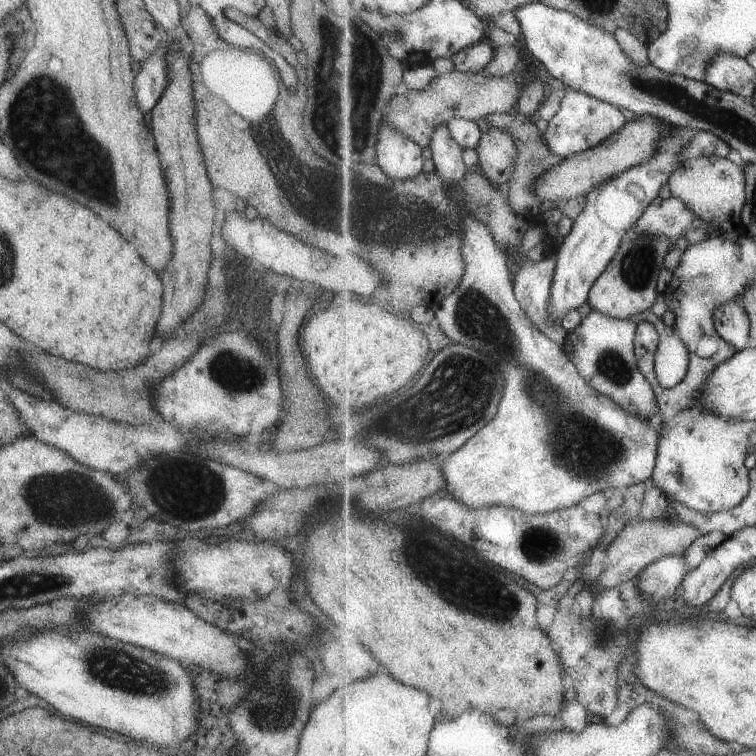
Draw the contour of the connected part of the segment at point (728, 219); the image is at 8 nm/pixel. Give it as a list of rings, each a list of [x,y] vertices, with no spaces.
[[[707,156],[687,160],[669,182],[673,196],[680,197],[690,205],[694,214],[712,222],[719,231],[731,231],[736,226],[745,225],[743,214],[747,203],[746,170],[728,157]]]

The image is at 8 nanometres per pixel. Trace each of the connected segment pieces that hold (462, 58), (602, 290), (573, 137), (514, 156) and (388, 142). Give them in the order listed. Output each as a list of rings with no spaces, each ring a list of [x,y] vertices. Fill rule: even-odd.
[[[485,39],[460,52],[453,57],[455,70],[461,73],[480,74],[483,73],[494,57],[496,46],[490,39]]]
[[[636,227],[629,230],[616,258],[610,263],[608,270],[602,274],[598,282],[594,284],[589,300],[593,310],[620,320],[652,310],[654,302],[662,293],[659,284],[662,271],[666,266],[666,256],[673,250],[676,242],[677,240],[664,238],[664,236],[642,234]]]
[[[568,89],[563,98],[561,109],[549,122],[547,137],[552,145],[552,150],[566,159],[573,154],[600,146],[610,136],[620,132],[628,122],[626,114],[622,112],[620,107],[586,94],[586,92]]]
[[[494,126],[484,134],[479,146],[481,166],[497,186],[506,184],[516,174],[520,150],[509,132]]]
[[[383,124],[378,142],[378,162],[387,176],[396,180],[416,178],[424,172],[423,146],[414,142],[410,136],[394,128],[392,124]]]

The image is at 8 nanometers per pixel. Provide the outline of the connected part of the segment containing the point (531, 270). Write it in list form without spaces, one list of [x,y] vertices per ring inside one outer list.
[[[554,256],[540,261],[526,260],[515,276],[515,289],[520,304],[534,324],[563,347],[567,344],[568,330],[552,318],[552,288],[557,269]]]

